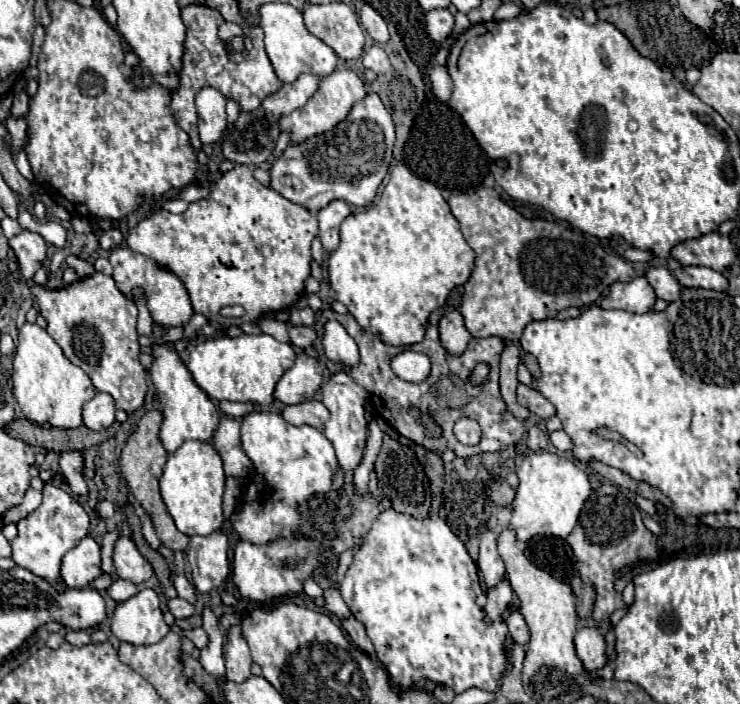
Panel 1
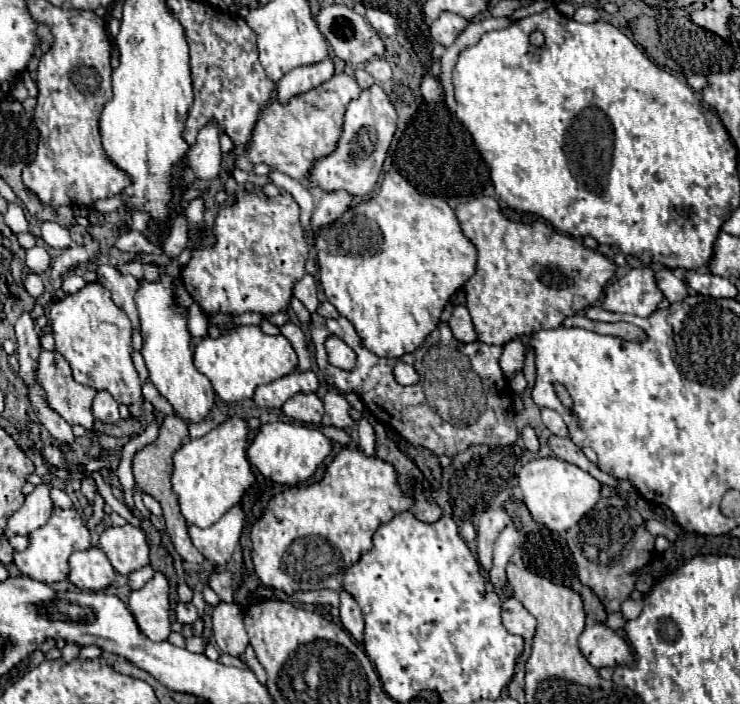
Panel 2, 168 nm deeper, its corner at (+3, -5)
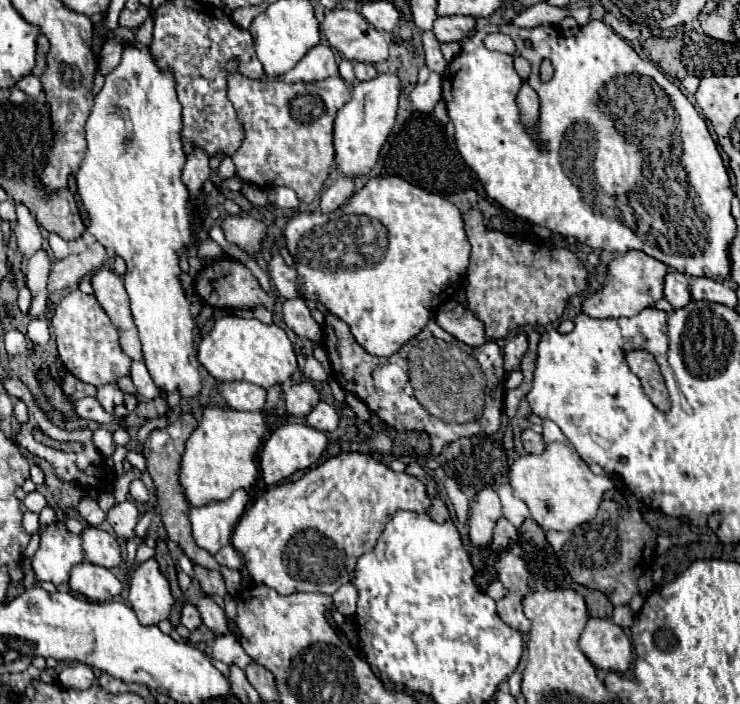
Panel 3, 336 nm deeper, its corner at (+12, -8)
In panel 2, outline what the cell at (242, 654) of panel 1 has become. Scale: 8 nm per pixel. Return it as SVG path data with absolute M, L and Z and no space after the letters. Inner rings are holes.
M219 603L213 611L213 637L223 653L239 657L249 643L237 603Z

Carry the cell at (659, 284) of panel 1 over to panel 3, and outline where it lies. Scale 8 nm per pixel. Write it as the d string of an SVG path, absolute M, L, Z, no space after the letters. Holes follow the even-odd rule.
M666 272L664 278L664 298L674 306L674 308L682 308L684 304L690 302L690 288L688 288L688 276L680 274L680 272Z

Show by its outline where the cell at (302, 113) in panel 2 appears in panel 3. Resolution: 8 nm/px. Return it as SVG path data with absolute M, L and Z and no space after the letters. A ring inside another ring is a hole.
M236 74L228 76L228 98L236 108L238 120L244 126L244 140L232 160L236 164L236 174L258 186L286 186L298 194L302 202L312 202L314 196L322 190L328 170L334 164L334 144L332 144L332 124L338 108L350 100L350 86L342 78L324 78L308 84L284 84L276 80L250 80Z

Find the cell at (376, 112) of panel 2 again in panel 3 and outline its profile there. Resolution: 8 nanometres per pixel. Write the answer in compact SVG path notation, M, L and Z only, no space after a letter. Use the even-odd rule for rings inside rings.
M378 74L374 80L358 82L354 86L350 102L346 102L338 110L334 120L334 150L336 150L334 166L338 174L360 178L374 168L378 152L382 150L396 120L398 86L400 80L392 74Z

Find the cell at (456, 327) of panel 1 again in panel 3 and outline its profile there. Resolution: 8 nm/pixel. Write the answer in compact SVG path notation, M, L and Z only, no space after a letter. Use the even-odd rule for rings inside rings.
M456 306L450 312L436 314L436 322L440 324L442 330L446 330L448 334L452 334L454 338L458 338L460 342L464 342L472 348L486 342L480 320L476 320L474 314L464 306Z

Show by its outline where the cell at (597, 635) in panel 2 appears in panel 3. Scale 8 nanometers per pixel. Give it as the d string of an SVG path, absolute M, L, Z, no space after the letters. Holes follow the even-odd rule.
M590 618L578 646L596 668L624 674L632 664L630 640L610 618Z

